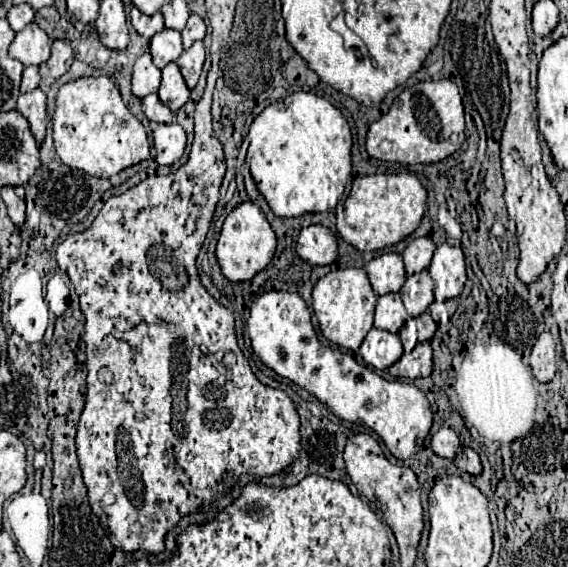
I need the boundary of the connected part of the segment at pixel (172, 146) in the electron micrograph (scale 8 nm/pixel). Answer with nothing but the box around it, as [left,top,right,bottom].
[153,123,185,165]

